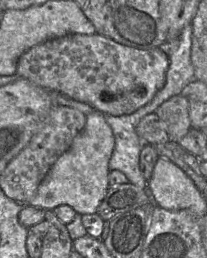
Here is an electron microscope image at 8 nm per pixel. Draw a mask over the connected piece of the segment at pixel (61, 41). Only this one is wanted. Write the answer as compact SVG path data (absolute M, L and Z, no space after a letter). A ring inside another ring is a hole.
M98 33L67 34L26 50L17 61L16 74L42 88L87 103L103 113L120 116L131 114L151 101L164 86L168 67L169 59L163 48L141 50L122 45Z

